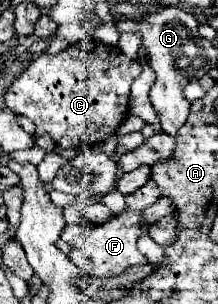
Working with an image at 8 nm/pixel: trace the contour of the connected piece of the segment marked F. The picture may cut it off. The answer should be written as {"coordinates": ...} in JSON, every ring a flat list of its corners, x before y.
{"coordinates":[[120,212,108,218,102,224,96,224,84,238,84,244,78,250,72,250,68,256,78,264,84,274,96,278,112,278,120,276,128,266,146,264,148,258,138,250,136,242,140,238,140,230,148,228,148,222,138,212]]}

